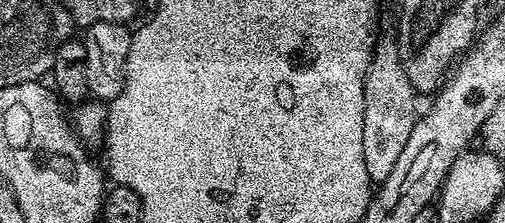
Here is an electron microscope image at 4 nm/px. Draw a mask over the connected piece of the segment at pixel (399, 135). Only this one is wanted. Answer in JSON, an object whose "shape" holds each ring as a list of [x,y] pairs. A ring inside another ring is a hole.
{"shape":[[[380,40],[373,50],[367,73],[363,76],[363,130],[361,131],[361,147],[365,147],[365,171],[369,171],[372,182],[383,181],[389,171],[397,163],[397,155],[405,151],[405,143],[409,143],[409,135],[417,120],[415,113],[415,97],[417,90],[411,86],[411,81],[405,75],[403,62],[399,59],[399,47],[394,40]]]}

